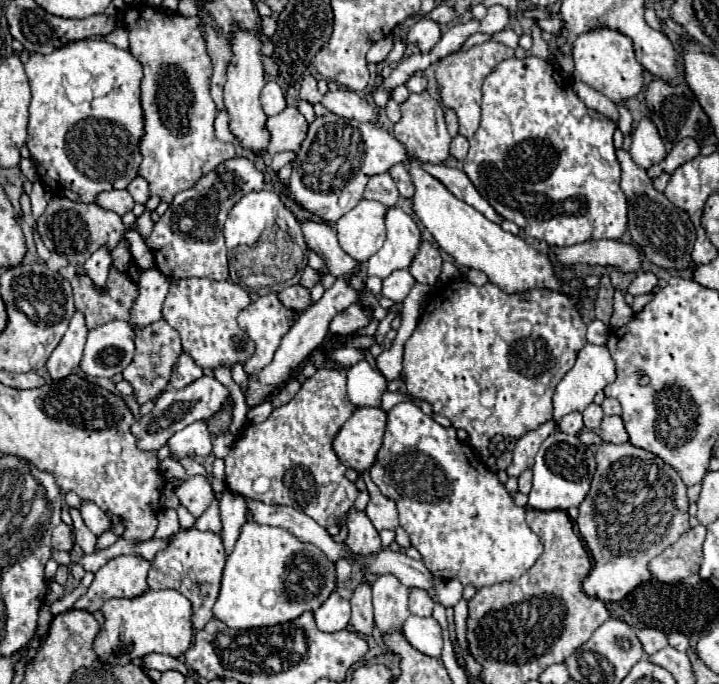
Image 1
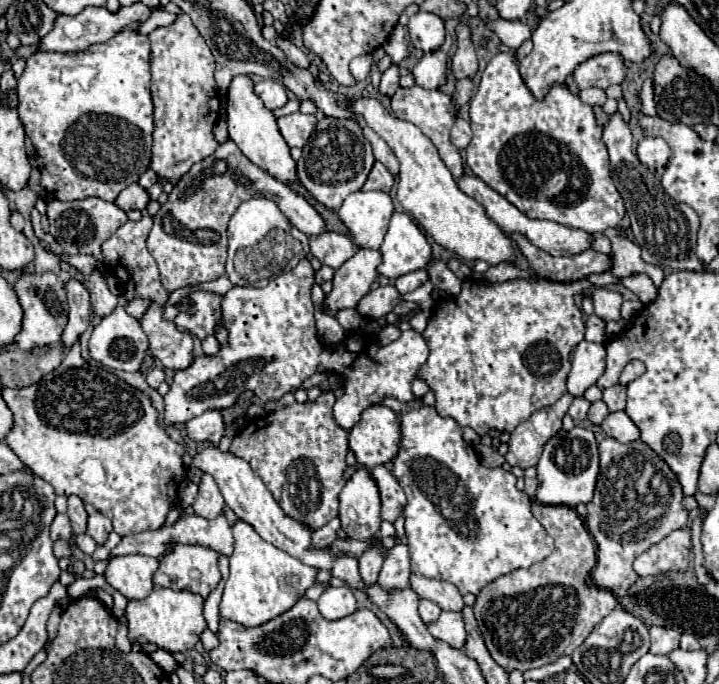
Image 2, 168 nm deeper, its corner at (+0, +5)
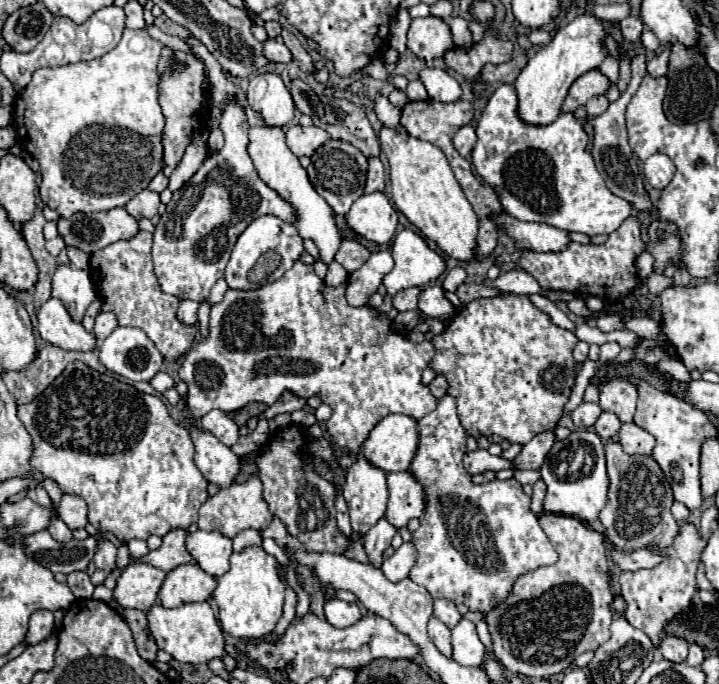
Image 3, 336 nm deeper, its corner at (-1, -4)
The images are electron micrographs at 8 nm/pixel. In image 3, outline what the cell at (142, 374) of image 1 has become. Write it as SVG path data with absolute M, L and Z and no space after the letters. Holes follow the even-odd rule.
M182 300L180 306L178 306L178 320L186 326L194 326L198 320L196 320L196 312L198 312L198 306L200 302L194 302L194 300Z

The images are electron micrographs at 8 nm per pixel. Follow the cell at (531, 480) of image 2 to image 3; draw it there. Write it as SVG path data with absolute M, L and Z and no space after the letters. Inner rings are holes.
M538 480L532 488L534 488L534 492L532 492L532 512L540 516L540 514L544 512L544 510L542 510L542 502L544 502L546 486L544 486L544 482L542 482L542 480Z

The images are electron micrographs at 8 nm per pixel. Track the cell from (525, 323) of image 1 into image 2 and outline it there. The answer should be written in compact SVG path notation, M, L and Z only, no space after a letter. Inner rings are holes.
M465 279L457 297L443 299L423 337L429 345L429 359L419 369L419 377L427 381L437 397L437 413L455 419L461 427L475 429L481 437L491 429L511 433L519 423L527 421L533 411L553 405L567 391L567 375L571 371L571 351L585 335L583 315L577 309L573 295L585 293L593 285L589 279L573 283L557 281L525 281L513 279L505 283L487 283Z

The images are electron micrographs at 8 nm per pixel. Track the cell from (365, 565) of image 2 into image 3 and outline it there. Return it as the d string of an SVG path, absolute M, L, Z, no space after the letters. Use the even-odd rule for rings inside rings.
M382 518L376 526L372 526L372 530L364 536L364 548L366 548L366 554L370 558L370 564L374 568L380 568L382 566L382 554L384 550L390 546L392 538L396 534L396 528L386 520Z

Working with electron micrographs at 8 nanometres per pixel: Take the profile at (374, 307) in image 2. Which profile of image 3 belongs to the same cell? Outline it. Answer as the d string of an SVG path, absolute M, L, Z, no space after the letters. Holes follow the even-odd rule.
M406 288L406 290L400 290L392 296L392 306L398 310L398 312L406 312L406 310L416 310L416 298L420 294L422 288Z

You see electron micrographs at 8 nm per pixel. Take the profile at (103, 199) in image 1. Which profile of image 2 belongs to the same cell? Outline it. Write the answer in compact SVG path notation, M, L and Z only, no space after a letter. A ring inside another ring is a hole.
M131 183L115 199L115 205L121 207L123 211L131 211L131 209L143 211L147 207L147 203L149 203L149 195L147 195L147 191L139 183Z

